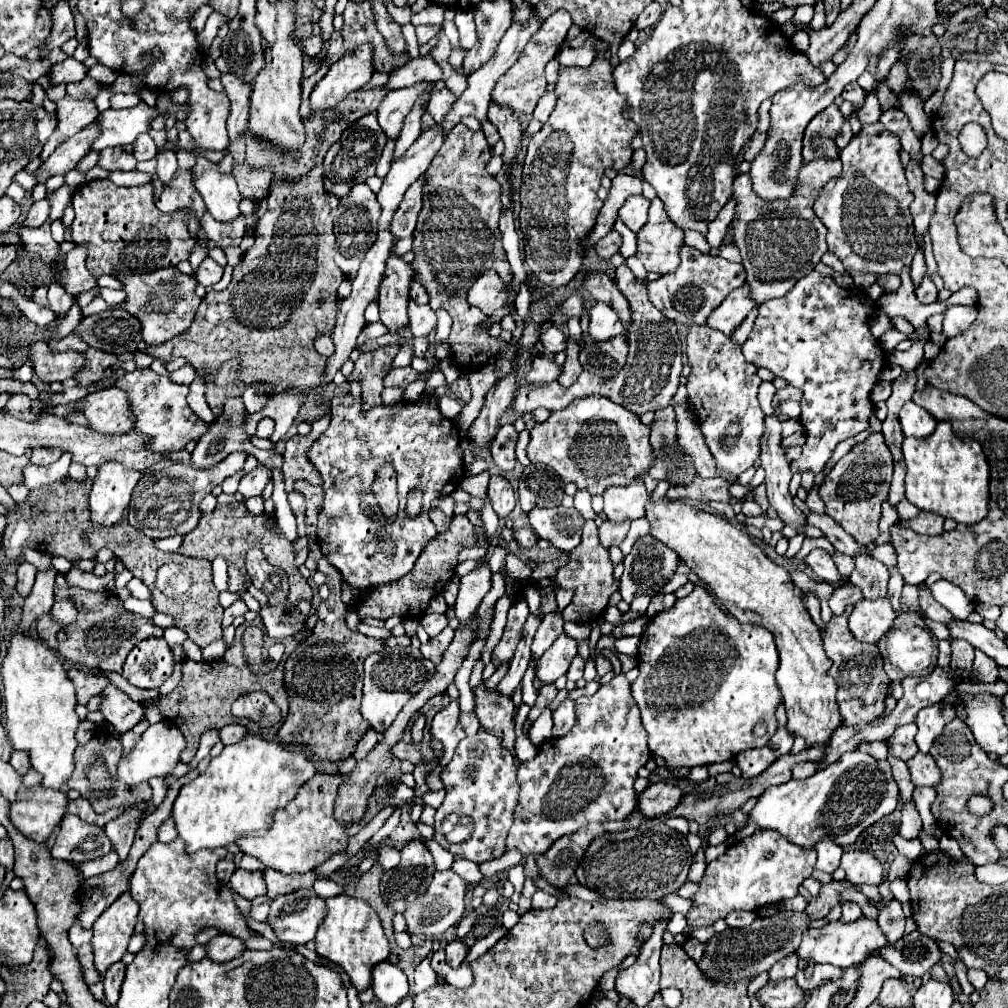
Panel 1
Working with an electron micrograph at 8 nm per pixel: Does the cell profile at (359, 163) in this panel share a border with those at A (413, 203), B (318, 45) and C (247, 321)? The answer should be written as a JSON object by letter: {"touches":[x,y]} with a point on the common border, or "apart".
{"A":"apart","B":"apart","C":{"touches":[323,182]}}

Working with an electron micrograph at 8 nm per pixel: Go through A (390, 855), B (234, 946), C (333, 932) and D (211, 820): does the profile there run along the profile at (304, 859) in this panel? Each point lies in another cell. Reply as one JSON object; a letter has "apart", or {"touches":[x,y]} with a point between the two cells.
{"A":"apart","B":"apart","C":"apart","D":{"touches":[272,814]}}

